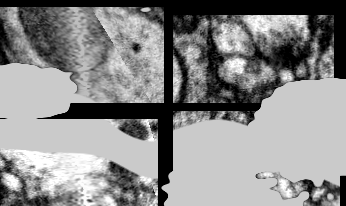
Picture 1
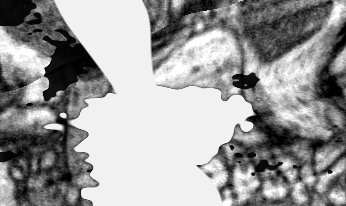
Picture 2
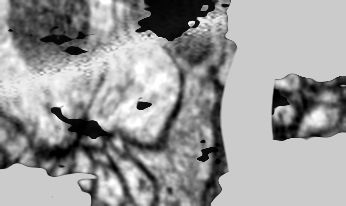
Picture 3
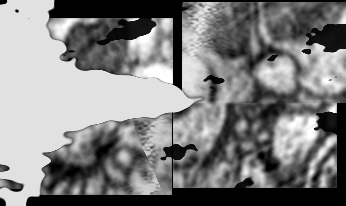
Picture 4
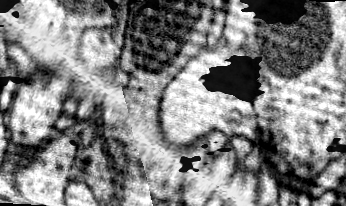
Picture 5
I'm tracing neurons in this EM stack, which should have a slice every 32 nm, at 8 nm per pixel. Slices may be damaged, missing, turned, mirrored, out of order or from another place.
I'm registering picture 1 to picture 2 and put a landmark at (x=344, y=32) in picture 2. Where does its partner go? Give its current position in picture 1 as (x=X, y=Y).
(x=6, y=50)

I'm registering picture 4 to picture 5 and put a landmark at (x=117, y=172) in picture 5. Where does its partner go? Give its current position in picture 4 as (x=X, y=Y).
(x=192, y=181)

